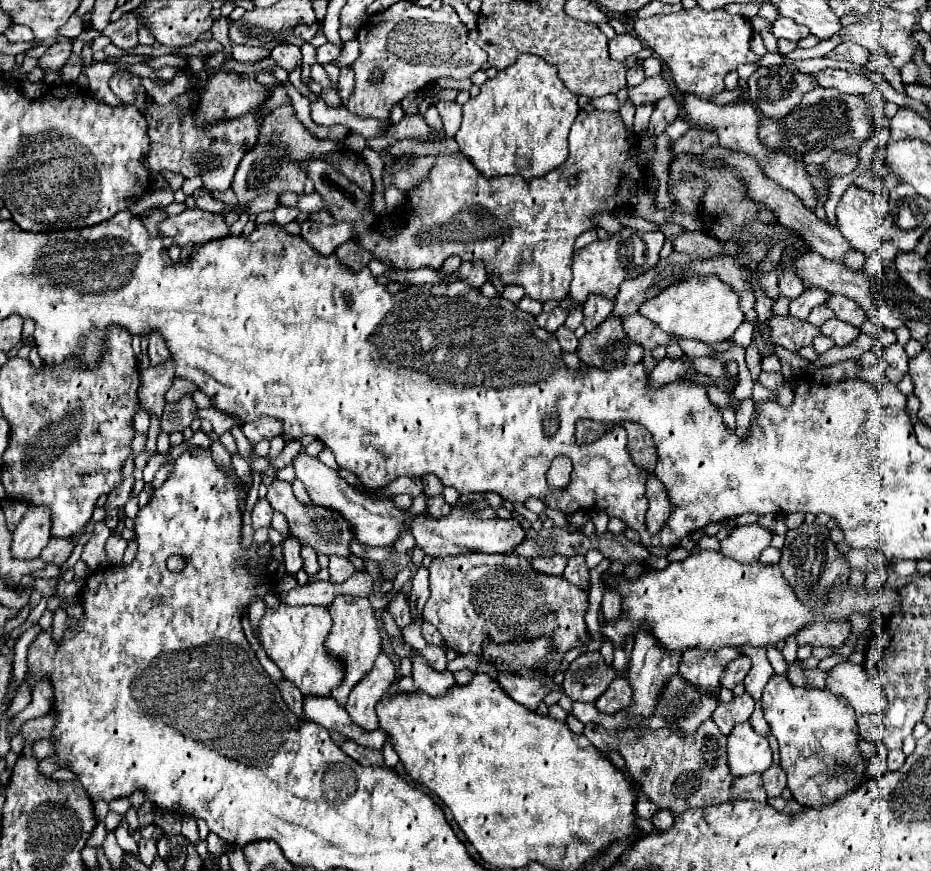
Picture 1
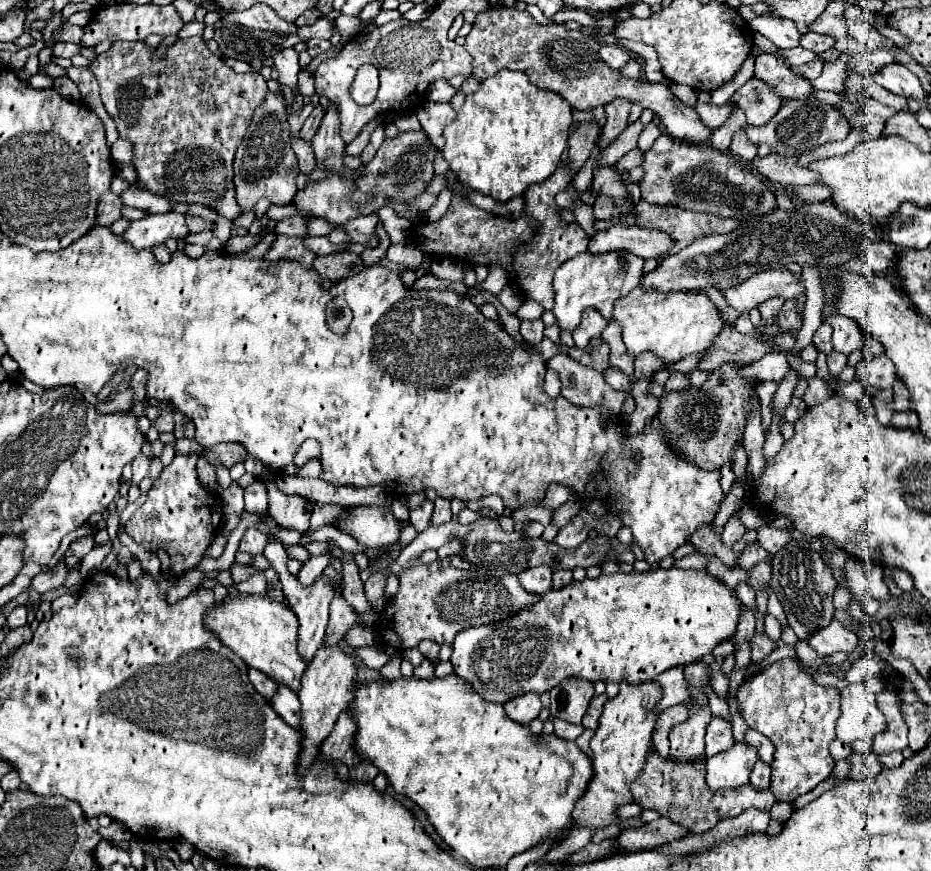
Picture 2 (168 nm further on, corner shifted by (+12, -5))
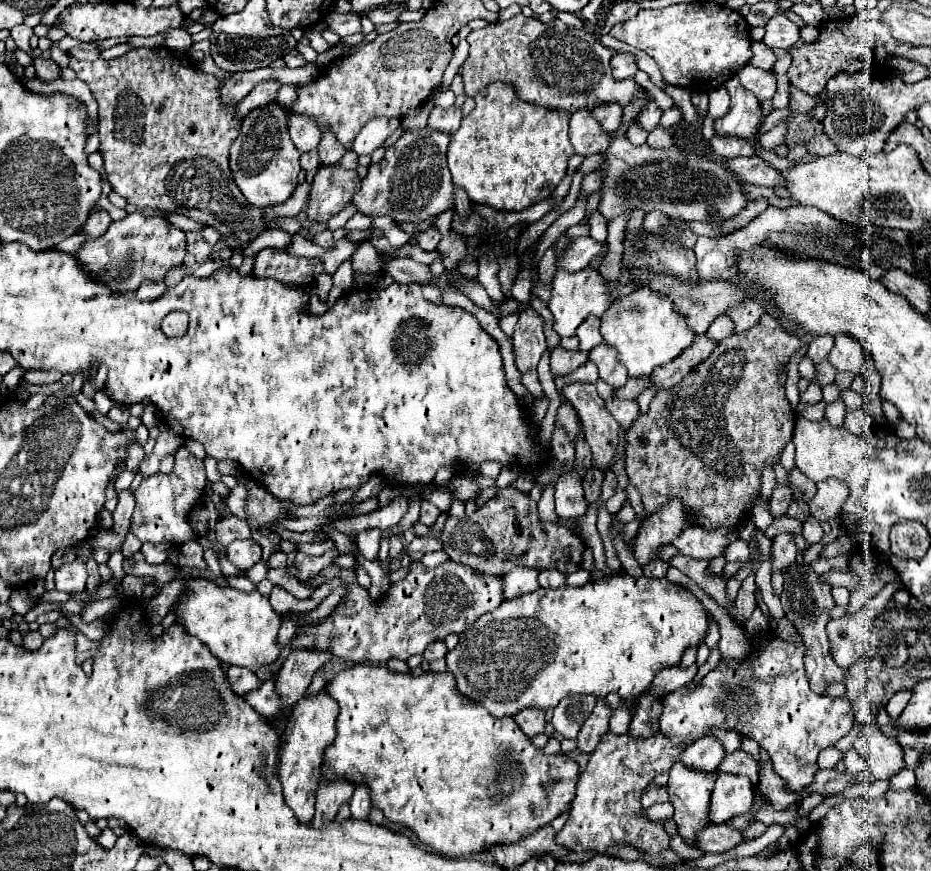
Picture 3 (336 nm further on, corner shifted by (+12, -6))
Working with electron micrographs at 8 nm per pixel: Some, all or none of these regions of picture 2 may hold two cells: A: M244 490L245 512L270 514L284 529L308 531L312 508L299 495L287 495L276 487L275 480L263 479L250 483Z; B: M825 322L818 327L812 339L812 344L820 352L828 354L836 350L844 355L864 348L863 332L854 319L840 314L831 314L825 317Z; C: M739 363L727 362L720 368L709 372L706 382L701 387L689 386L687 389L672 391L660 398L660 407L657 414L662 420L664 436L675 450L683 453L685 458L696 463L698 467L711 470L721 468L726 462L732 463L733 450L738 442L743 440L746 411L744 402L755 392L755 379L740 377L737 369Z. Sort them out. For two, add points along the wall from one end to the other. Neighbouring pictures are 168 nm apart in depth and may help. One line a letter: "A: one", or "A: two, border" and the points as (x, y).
A: two, border (263, 480), (262, 482), (267, 491), (268, 513)
B: two, border (825, 322), (829, 324), (832, 330), (831, 344), (835, 349)
C: one

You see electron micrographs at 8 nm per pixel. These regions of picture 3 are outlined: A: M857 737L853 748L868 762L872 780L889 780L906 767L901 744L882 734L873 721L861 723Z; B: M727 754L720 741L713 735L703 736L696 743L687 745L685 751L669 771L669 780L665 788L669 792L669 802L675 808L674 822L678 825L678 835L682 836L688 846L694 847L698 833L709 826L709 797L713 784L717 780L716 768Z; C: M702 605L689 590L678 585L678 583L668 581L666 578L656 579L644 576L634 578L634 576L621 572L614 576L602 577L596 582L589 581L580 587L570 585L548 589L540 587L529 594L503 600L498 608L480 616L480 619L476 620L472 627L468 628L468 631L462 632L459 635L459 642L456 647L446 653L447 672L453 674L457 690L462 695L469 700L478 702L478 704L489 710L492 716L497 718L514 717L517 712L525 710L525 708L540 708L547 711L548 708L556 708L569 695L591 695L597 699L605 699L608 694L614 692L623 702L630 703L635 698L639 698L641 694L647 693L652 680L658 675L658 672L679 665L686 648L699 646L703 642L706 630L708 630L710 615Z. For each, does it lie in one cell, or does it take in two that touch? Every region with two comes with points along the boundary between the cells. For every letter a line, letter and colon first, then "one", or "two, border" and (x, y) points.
A: one
B: two, border (679, 760), (691, 770), (713, 772)
C: one

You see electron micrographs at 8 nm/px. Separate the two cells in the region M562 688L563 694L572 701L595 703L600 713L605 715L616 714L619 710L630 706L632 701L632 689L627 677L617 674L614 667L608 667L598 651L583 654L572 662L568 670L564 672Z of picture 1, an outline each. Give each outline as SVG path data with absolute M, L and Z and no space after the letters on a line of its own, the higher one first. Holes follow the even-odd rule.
M588 652L577 657L564 672L563 694L572 701L596 703L616 676L617 670L605 664L600 652Z
M617 674L610 683L610 687L596 700L596 708L605 715L612 715L623 708L630 706L632 701L632 689L627 677Z

